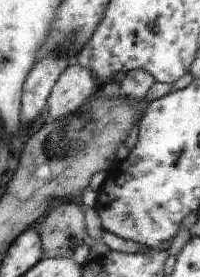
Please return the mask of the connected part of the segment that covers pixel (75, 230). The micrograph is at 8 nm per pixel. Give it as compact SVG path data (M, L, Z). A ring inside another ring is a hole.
M78 201L60 202L56 209L36 226L48 258L70 258L80 245L88 245L97 256L110 253L102 239L95 240L86 233L85 207Z

